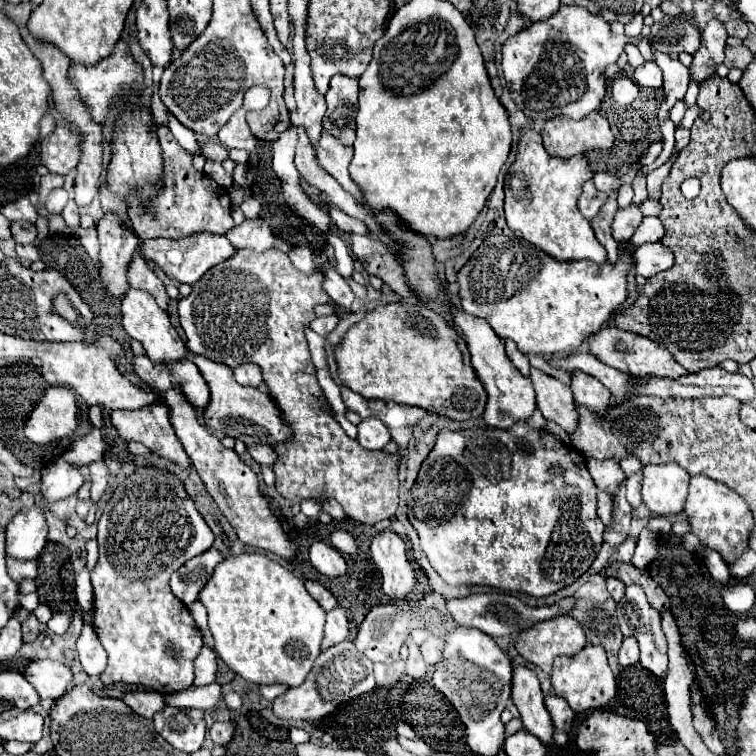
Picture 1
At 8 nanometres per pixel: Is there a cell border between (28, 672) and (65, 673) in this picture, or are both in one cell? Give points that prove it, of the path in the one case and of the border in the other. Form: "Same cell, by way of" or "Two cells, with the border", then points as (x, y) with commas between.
Same cell, by way of (46, 671)

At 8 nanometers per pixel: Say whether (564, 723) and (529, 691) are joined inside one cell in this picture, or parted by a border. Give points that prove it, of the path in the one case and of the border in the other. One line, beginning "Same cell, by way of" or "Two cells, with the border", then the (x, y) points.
Two cells, with the border (544, 694), (545, 707), (547, 708), (547, 711), (549, 712), (549, 715), (552, 719), (552, 724), (556, 727), (556, 729)

